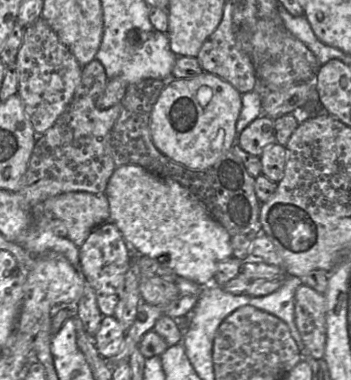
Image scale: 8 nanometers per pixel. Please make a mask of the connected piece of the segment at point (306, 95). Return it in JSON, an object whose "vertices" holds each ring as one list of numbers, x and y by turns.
{"vertices":[[316,81,284,87,281,90,264,91,261,96,264,97,262,117,273,120,292,114,296,109,307,104,320,104]]}

